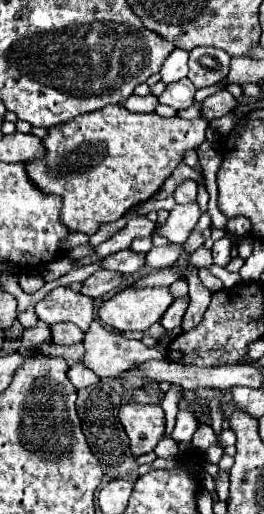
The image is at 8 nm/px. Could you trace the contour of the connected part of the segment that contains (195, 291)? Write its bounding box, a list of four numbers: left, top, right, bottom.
[181,265,211,331]

